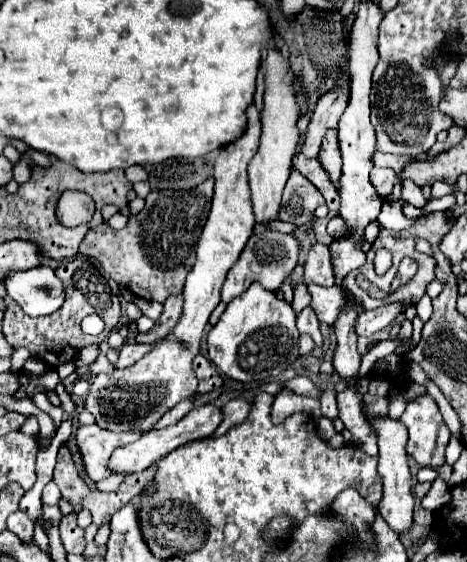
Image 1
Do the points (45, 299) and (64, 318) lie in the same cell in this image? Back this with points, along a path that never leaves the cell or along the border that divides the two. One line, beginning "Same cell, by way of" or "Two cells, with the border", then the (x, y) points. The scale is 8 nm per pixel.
Two cells, with the border (8, 296), (14, 299), (29, 317), (35, 318), (52, 315), (63, 306), (66, 299), (63, 282), (57, 277), (55, 271)

